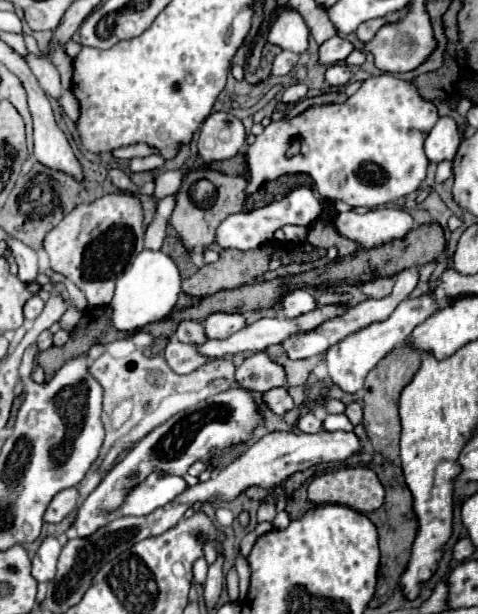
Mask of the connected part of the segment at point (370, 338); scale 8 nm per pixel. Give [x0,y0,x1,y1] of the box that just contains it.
[327,294,439,394]

